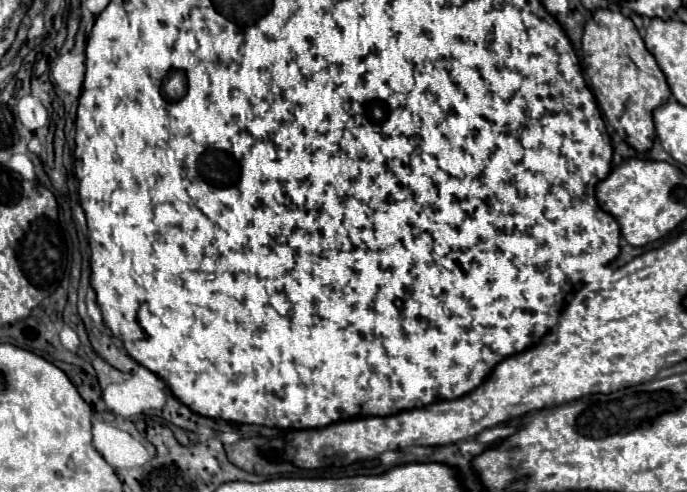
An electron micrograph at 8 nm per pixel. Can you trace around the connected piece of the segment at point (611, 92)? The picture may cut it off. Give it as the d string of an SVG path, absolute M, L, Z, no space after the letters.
M595 10L583 32L583 64L591 92L609 126L637 152L651 150L655 140L653 110L671 98L671 88L645 48L635 24L621 12Z

